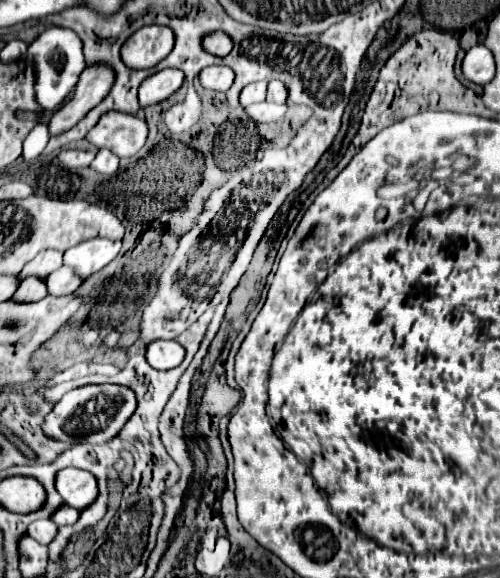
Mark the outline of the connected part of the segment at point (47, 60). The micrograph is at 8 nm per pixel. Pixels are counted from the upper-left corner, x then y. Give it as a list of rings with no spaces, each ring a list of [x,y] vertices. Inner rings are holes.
[[[48,27],[40,33],[28,47],[28,57],[34,67],[36,75],[36,101],[42,109],[54,111],[66,99],[66,95],[74,89],[80,73],[84,71],[84,55],[82,55],[82,41],[70,29],[62,27]]]

